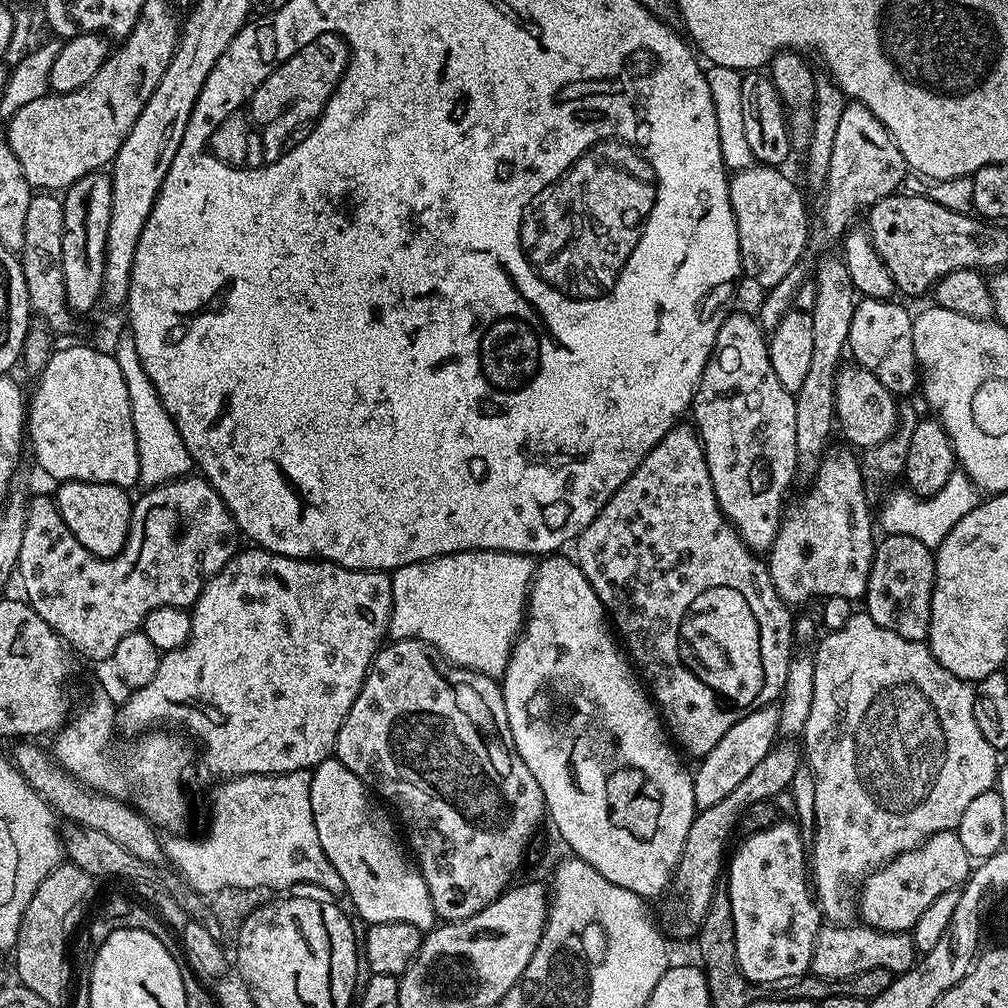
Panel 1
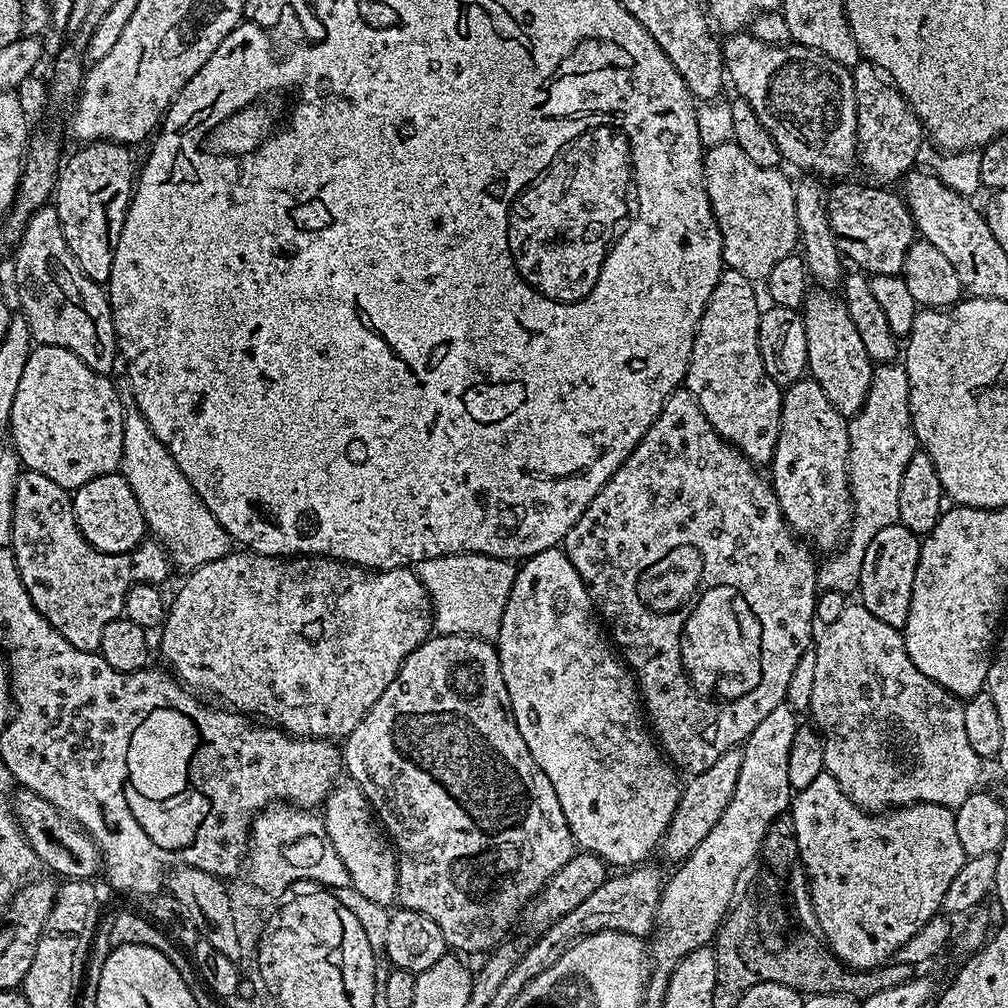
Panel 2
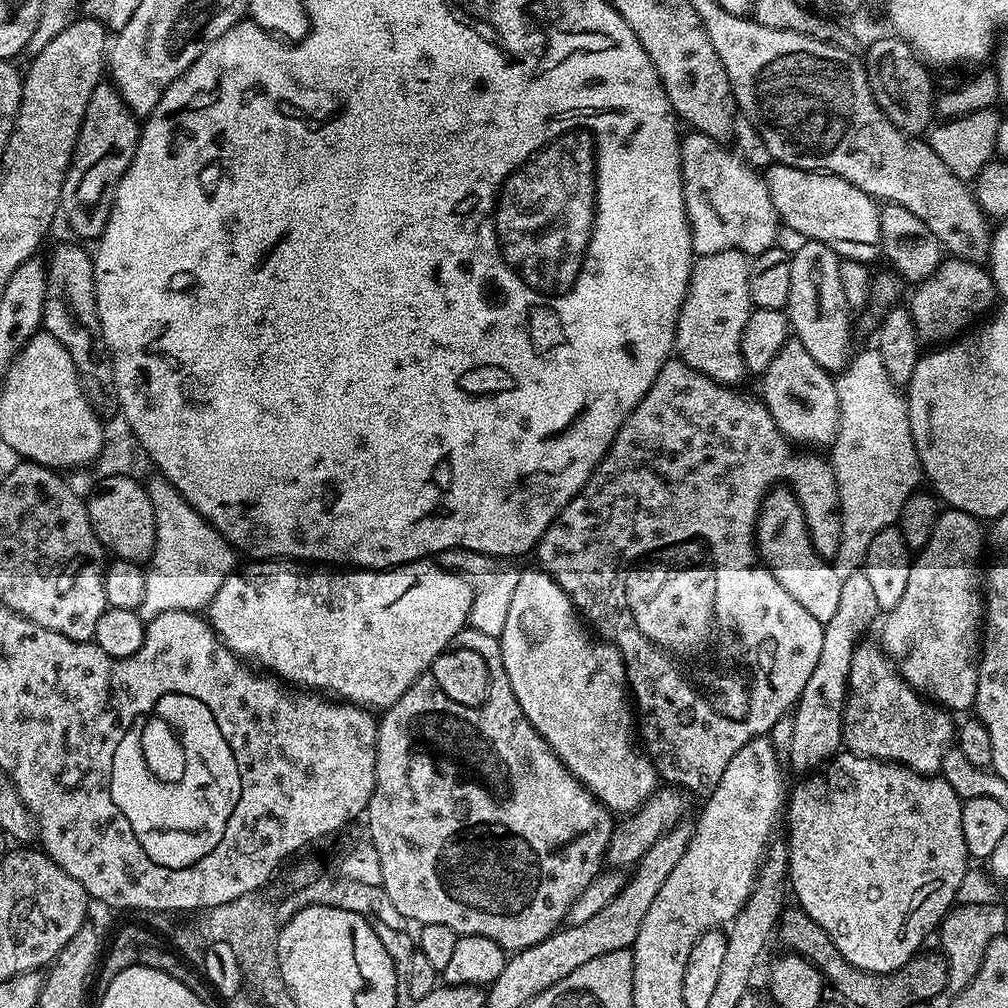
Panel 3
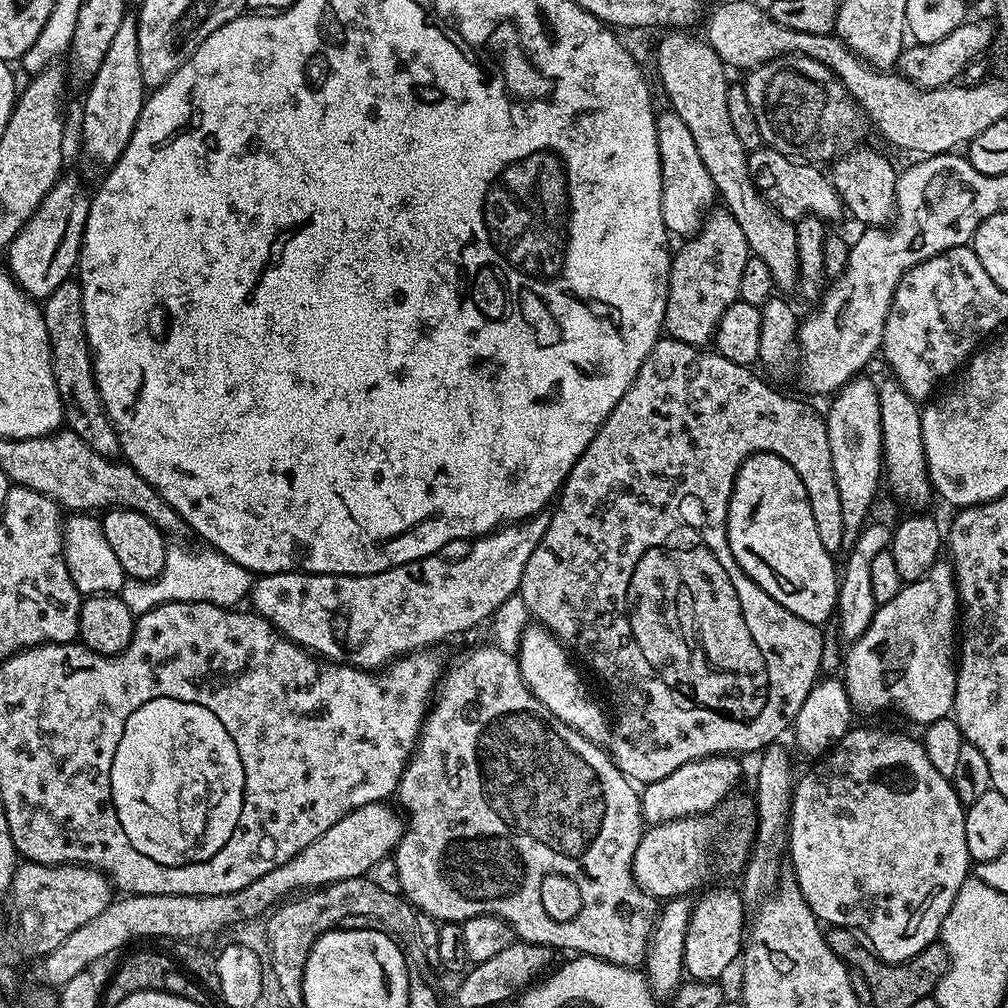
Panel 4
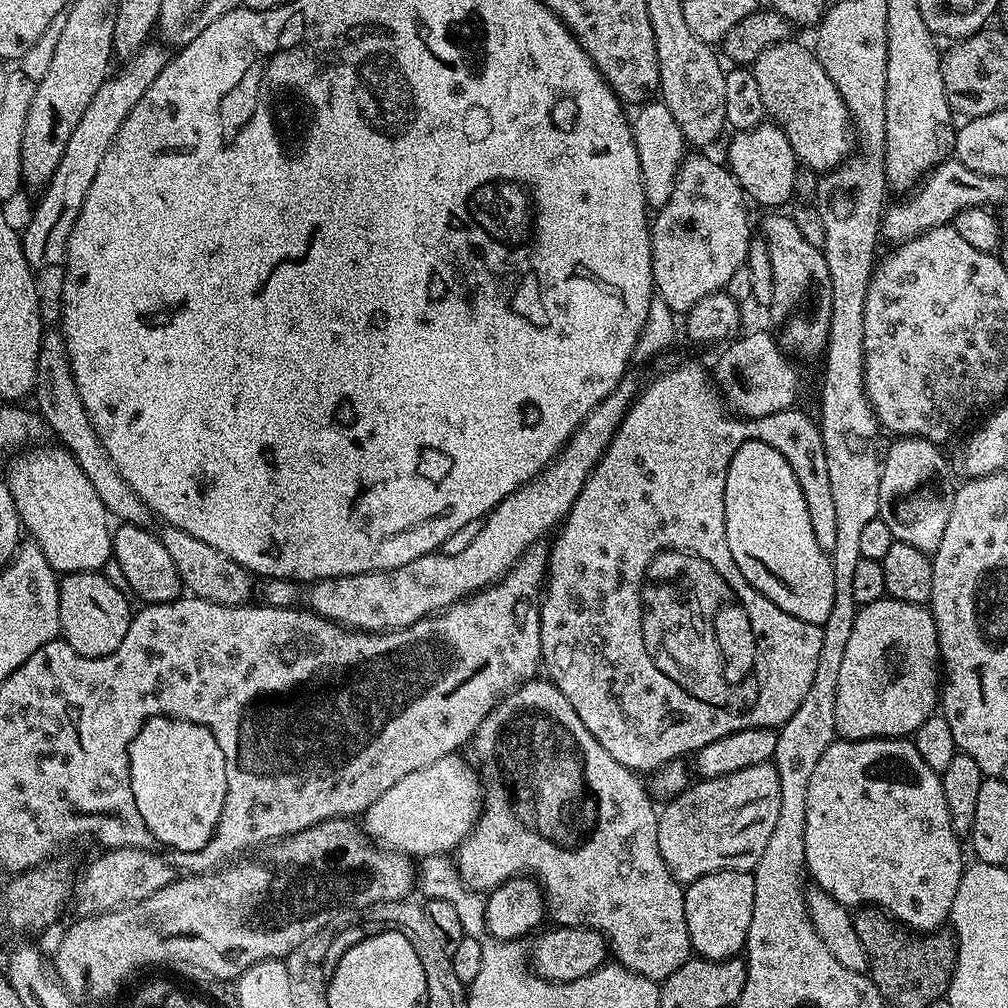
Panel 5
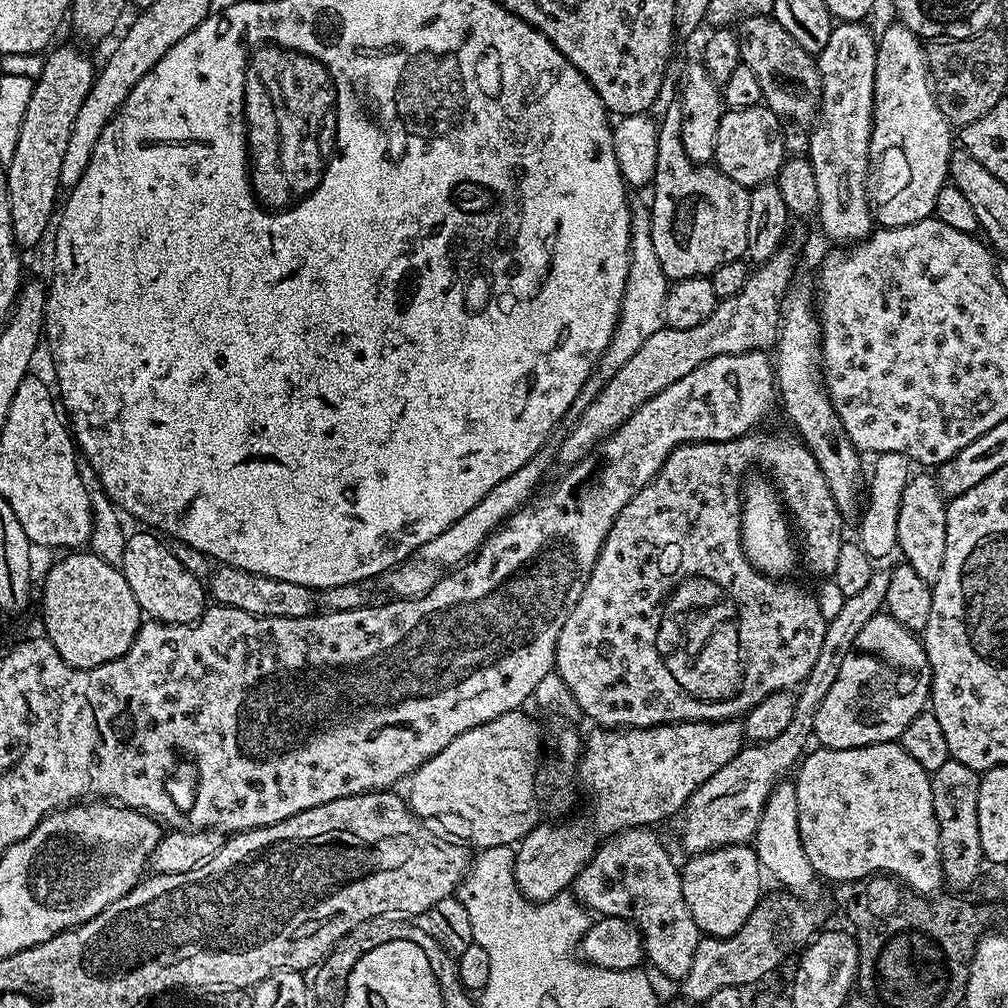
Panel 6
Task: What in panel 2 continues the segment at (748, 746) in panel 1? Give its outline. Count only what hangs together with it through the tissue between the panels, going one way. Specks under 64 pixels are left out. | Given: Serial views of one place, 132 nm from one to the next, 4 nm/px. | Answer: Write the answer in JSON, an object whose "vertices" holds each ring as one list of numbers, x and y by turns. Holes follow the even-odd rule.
{"vertices":[[733,750,722,754,710,770,702,770,691,777,692,780,683,785,680,801,674,810,674,818,670,818,670,826,666,834,660,839,659,855,664,855,668,860,683,861,685,856,696,849,698,842,718,826,718,818,722,818,722,810,730,802,734,794,734,786,738,782,738,772,742,770,742,751]]}

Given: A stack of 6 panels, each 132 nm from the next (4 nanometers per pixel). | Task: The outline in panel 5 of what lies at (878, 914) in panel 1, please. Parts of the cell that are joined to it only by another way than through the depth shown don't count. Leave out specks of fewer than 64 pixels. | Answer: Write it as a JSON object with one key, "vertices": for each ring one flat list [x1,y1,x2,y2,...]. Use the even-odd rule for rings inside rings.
{"vertices":[[837,738,828,745,828,749,818,758,818,767,810,778,810,790,806,798,806,826,804,827,804,863,806,872,813,876,815,887,828,892,840,904,849,910,861,906,875,906,883,910,903,927,917,933,927,934,937,931,940,924,952,915,954,894,958,894,958,882,966,867,966,859,960,853,961,837,956,835,950,822,950,810,946,806,946,794,942,790,941,773,930,770,922,762,915,743,908,738,881,738,879,740,846,740]]}

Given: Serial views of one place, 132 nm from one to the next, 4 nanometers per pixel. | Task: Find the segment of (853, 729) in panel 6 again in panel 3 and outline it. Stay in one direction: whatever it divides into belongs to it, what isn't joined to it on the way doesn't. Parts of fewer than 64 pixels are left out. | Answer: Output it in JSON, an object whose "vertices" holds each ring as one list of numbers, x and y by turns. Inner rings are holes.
{"vertices":[[944,510,937,515,934,534,913,559,906,591,898,601,898,606,894,606,894,610,883,617,884,625,881,626,878,637,880,647,896,665,900,677,921,696,953,713,964,712,967,708,969,711,975,705,980,677,982,625,986,620,982,564,980,568,980,551,985,551,986,548,986,532,980,527,981,521,968,512]]}

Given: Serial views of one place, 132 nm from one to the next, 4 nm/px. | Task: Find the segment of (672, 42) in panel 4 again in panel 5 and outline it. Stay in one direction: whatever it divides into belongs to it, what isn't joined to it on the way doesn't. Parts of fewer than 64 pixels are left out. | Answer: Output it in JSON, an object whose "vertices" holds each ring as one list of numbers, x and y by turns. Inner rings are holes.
{"vertices":[[768,214,758,232,768,245,770,266,774,269,774,294,770,311,776,320,784,320,778,331,778,343,785,352,823,353,828,347,828,327,832,313,832,287,830,270,823,251,806,242,791,215],[761,232,761,233,760,233]]}

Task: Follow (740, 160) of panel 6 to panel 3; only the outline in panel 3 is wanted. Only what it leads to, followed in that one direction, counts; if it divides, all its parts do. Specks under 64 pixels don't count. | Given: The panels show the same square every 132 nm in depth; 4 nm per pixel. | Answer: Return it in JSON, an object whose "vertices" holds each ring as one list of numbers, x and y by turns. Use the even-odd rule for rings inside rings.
{"vertices":[[775,162,763,169,764,185,776,211,776,219,785,229,793,228,804,240,817,240,846,260,872,262,880,251,880,208,846,178,828,172,811,172]]}

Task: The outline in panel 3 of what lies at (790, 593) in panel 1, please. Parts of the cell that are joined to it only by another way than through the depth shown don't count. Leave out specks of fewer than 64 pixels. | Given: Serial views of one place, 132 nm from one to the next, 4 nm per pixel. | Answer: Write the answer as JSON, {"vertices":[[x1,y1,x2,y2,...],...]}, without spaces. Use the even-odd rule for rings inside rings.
{"vertices":[[789,338,774,354,774,362,766,366,758,389,765,406,770,410,778,430,796,446,831,445,839,426,838,394,833,373,827,372,794,338]]}

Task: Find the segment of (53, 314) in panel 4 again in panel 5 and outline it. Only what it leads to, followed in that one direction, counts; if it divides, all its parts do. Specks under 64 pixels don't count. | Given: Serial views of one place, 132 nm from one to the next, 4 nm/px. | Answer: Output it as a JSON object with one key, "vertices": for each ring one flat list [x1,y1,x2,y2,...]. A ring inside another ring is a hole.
{"vertices":[[45,331,44,339,40,342,34,385,35,396,35,411,44,419,47,431,51,435,53,432,60,439,57,441,76,459,82,474,90,478,90,486,94,486,98,498,102,498,102,506,106,506,109,517,116,519,117,516,117,521,151,529,154,513,145,506,142,498,138,498,138,494,134,494,130,482,126,482,126,478,118,474,118,466,114,466,110,454,106,454,106,446,102,446,102,438,98,438,90,422,90,414,86,406,82,406,82,398,78,398,78,382,74,382,74,370,70,366,70,354,66,350,63,331]]}

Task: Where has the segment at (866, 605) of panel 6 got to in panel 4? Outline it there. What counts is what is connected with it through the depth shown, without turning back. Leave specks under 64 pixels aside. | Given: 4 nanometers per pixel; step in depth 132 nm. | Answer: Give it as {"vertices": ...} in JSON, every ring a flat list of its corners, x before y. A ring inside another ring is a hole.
{"vertices":[[751,799,734,800,727,801,729,810,725,816,687,816,651,825,641,836,638,850,634,852,632,877,637,886,655,896,657,901,667,902,694,891,707,878,711,864,720,872,742,873,756,838,757,817]]}

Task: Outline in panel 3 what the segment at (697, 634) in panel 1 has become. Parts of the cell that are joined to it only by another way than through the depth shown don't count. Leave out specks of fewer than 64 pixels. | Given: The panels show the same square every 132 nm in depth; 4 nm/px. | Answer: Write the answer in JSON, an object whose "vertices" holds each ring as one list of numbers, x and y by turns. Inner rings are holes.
{"vertices":[[669,358,662,366,658,378,654,378,650,390,646,390,642,402,638,402,638,406,628,415,626,422,622,422,614,442,608,447,608,452,602,458,602,462,590,474,590,478,582,486,580,493,556,515,554,522,548,527,546,534,542,534,542,538,536,543,534,549,534,557,536,556,537,560,535,563,540,571,548,572,554,578,554,582,558,582,558,586,562,586,564,593,572,599,577,613,580,613,590,625,591,631,597,637,603,638,607,643,615,646,622,654,624,669,628,675,628,687,634,697,635,707,638,709,638,736,642,741,643,751,656,768,657,777,661,781,672,786,679,786,689,793,697,792,700,798,707,798,716,789,718,782,722,782,722,774,726,771,730,758,734,758,734,754,738,754,738,750,742,750,742,746,746,746,746,742,759,736,768,736,774,722,795,709,799,702,799,696,805,689,806,682,809,681,810,674,814,671,814,666,818,664,818,658,821,657,824,625,818,622,818,618,813,618,800,603,794,602,794,598,782,587,782,582,778,582,778,578,774,578,772,571,764,567,763,563,758,562,758,553,754,547,754,533,756,518,760,514,760,505,763,504,765,496,773,486,787,482,800,500,808,533,812,539,812,545,816,548,816,553,825,558,835,557,839,539,842,538,838,482,835,481,834,470,829,461,823,455,822,457,815,456,812,453,815,451,797,450,793,447,778,430,763,399,759,395,747,396,746,393,740,391,744,390,736,386,714,382,706,374,686,366,679,358],[686,550,700,550,702,560,696,560,696,562,692,560,692,566,704,566,710,572,712,598,710,598,708,614,706,614,706,632,702,634,700,642,696,642,696,646,682,648,682,656,668,656,668,652,658,652,658,650,660,648,676,648,676,646,664,644,664,642,648,636,642,630,638,616,636,616,634,596,630,596,630,580,632,580,632,574,638,574,638,570,644,566,650,566,650,562,652,564,664,562,664,572,666,572,666,564,670,568,670,558,672,558,672,564,680,564,682,558,690,560]]}

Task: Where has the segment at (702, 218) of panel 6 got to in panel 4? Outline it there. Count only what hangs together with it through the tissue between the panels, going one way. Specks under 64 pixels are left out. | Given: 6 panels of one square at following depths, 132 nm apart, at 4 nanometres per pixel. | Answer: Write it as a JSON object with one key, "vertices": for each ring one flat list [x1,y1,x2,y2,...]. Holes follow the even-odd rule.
{"vertices":[[720,206,709,211,704,217,704,223,700,225,699,232,695,236,687,237,680,249,675,249,670,274,668,275,668,293,666,294,666,314,664,315,663,331,671,339,681,340,687,344,704,346,715,337,716,327,726,314,726,310,734,301,740,299,739,287,741,285,742,270,750,257,746,234,734,222,734,218,727,208]]}

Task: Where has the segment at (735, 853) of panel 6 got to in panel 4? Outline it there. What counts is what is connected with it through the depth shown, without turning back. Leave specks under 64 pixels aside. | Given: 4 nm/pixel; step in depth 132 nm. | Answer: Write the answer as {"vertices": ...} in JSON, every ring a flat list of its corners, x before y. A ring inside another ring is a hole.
{"vertices":[[734,887,716,888,692,907,692,917,686,926,686,950,684,970,693,981,716,982,720,975,739,961,742,945,746,939,746,903,744,897]]}

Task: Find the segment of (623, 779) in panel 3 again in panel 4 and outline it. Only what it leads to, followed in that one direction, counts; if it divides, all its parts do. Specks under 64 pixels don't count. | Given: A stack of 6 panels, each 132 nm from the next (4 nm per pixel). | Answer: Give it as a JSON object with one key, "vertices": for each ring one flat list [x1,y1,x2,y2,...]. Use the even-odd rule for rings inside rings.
{"vertices":[[529,626,524,629,518,659,522,678,527,682,529,690,536,695,538,702,546,706,546,710,562,718,562,722,578,730,587,740,604,742,609,739,610,720,605,709,602,704,600,709,599,702,592,697,587,682,580,677,580,672,576,669,577,661,570,655,569,649,565,648,547,628]]}

